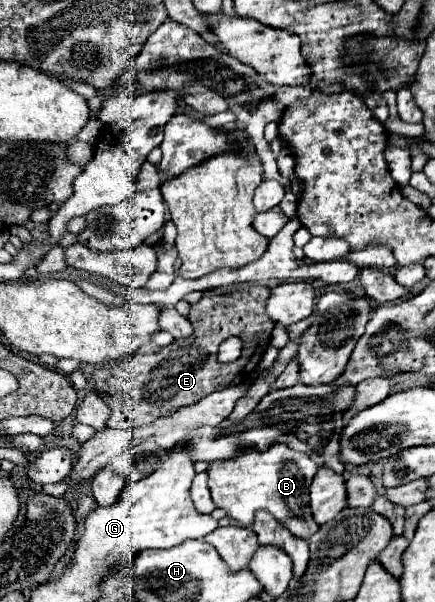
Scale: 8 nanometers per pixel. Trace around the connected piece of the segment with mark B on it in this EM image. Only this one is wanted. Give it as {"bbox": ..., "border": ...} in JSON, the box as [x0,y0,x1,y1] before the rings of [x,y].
{"bbox":[208,443,320,540],"border":[[[282,443],[272,444],[266,452],[256,448],[242,448],[234,458],[216,460],[216,466],[208,466],[208,486],[216,508],[228,512],[228,516],[242,526],[252,526],[252,518],[258,510],[268,510],[298,538],[310,540],[320,528],[308,506],[308,488],[318,470],[318,464],[310,456],[290,450]]]}

